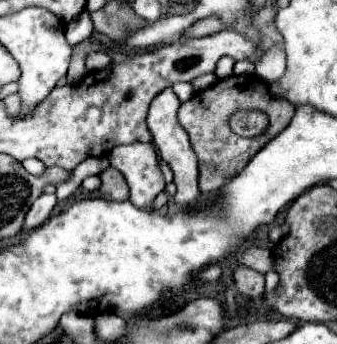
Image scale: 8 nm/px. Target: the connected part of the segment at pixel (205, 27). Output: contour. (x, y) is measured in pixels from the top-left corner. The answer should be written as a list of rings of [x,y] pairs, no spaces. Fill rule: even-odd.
[[[209,16],[209,18],[203,18],[197,24],[193,24],[185,32],[185,36],[209,36],[209,34],[215,34],[219,30],[225,30],[225,26],[215,16]]]

